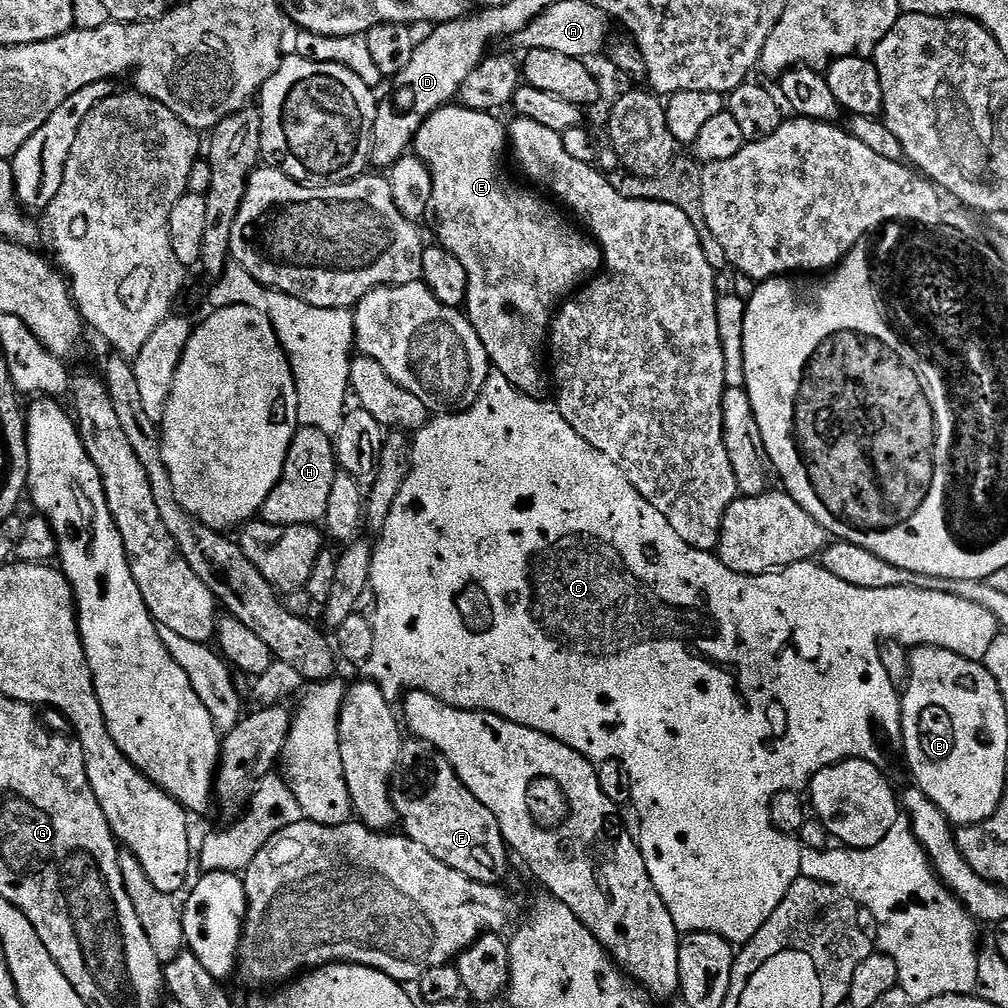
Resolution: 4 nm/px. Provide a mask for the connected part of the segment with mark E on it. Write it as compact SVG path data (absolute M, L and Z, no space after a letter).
M445 106L440 108L437 112L431 112L431 114L424 119L424 125L417 130L416 139L414 141L414 152L432 174L430 208L433 213L436 211L436 220L440 223L441 234L444 236L460 236L458 259L468 275L468 299L466 301L466 315L468 320L474 326L474 330L486 350L489 361L494 365L495 371L502 373L519 392L524 392L527 396L539 397L541 395L539 356L540 351L542 351L543 348L545 351L546 348L546 329L551 325L554 319L554 313L557 311L561 301L577 286L583 285L585 281L601 267L602 256L599 244L592 239L591 235L581 231L579 227L576 227L577 229L571 228L571 226L568 225L569 217L565 215L555 203L552 203L553 205L543 204L530 189L519 188L518 185L511 184L511 182L508 181L508 176L504 173L503 166L500 165L500 151L502 151L503 148L505 151L506 148L506 128L503 123L500 125L499 122L495 120L496 118L493 113L476 112L473 108L463 106Z

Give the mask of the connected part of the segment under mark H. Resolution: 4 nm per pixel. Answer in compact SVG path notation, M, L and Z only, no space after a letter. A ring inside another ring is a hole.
M299 427L286 458L286 466L278 486L266 498L262 509L265 524L278 524L285 528L295 524L323 521L327 514L331 486L338 471L333 437L322 430ZM318 520L318 521L316 521Z

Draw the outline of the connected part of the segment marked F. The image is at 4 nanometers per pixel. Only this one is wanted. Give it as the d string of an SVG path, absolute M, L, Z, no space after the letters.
M408 738L401 743L400 757L396 763L396 773L391 778L392 801L396 807L403 835L408 836L418 846L426 846L438 862L446 862L454 870L466 874L466 878L474 878L483 884L499 885L500 879L508 872L508 856L510 849L504 843L504 835L490 810L470 794L470 790L456 777L454 766L430 742Z

